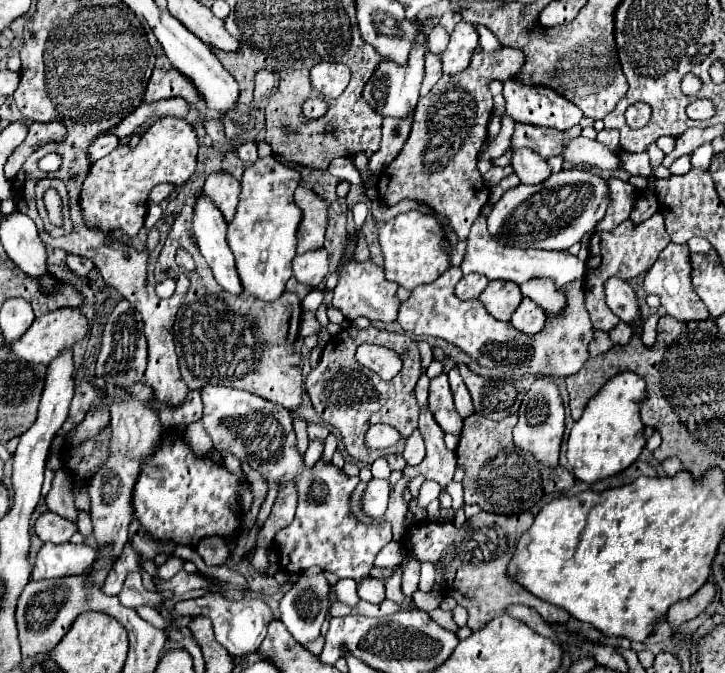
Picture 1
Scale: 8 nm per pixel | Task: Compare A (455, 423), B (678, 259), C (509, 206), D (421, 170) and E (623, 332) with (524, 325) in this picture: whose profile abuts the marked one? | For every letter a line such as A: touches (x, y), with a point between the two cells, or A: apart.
A: apart
B: apart
C: apart
D: apart
E: apart

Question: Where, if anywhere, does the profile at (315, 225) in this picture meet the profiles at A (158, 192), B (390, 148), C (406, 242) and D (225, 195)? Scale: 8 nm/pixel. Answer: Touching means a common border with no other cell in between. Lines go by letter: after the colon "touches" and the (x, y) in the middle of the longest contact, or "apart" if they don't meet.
A: apart
B: apart
C: apart
D: apart

